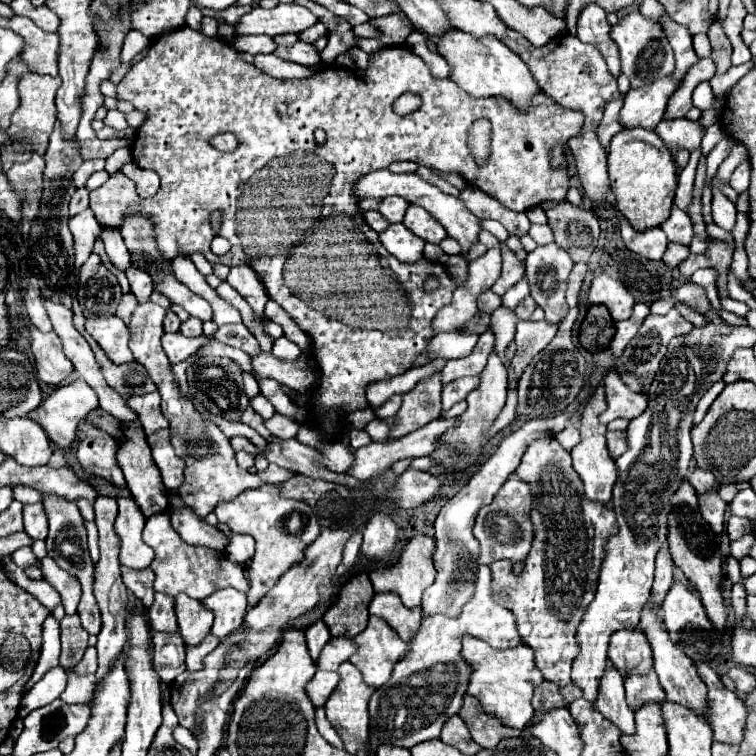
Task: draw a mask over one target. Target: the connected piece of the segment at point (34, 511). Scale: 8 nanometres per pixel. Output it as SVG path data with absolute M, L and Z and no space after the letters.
M42 504L24 506L24 530L32 540L44 540L48 534L48 518Z

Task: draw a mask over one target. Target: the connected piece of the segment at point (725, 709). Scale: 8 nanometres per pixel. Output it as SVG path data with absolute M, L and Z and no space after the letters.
M696 662L696 670L708 686L708 724L714 730L714 740L740 744L746 722L744 702L720 682L720 676L706 662Z

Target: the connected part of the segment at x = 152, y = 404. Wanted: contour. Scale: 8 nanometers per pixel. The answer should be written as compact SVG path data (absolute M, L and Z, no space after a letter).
M152 392L146 396L130 396L128 406L138 412L138 418L142 422L142 428L146 436L154 434L156 430L168 428L168 420L160 412L160 394Z

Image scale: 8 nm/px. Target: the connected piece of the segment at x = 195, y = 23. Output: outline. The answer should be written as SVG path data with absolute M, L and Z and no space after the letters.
M192 6L192 8L188 10L188 16L186 16L186 24L188 24L192 30L200 32L200 24L202 24L202 12L200 12L196 6Z

